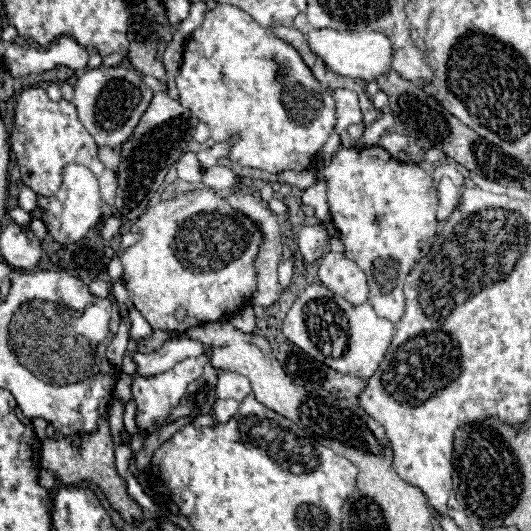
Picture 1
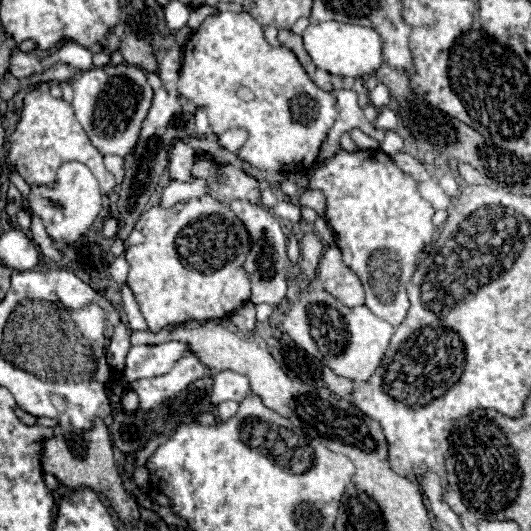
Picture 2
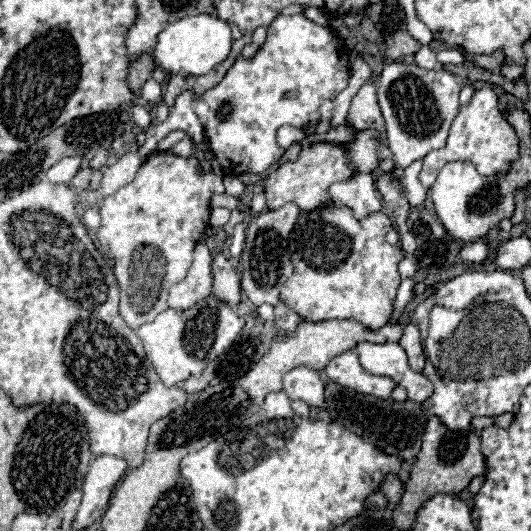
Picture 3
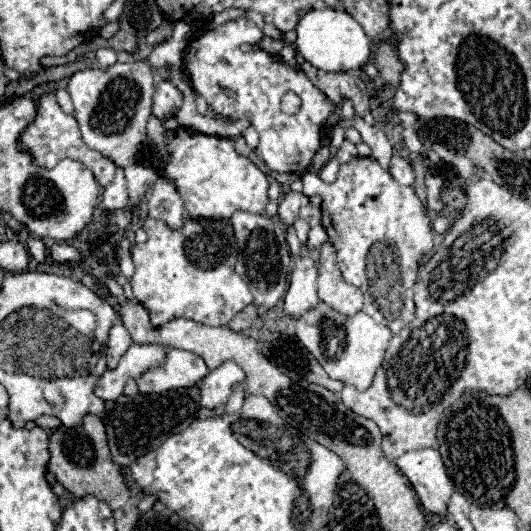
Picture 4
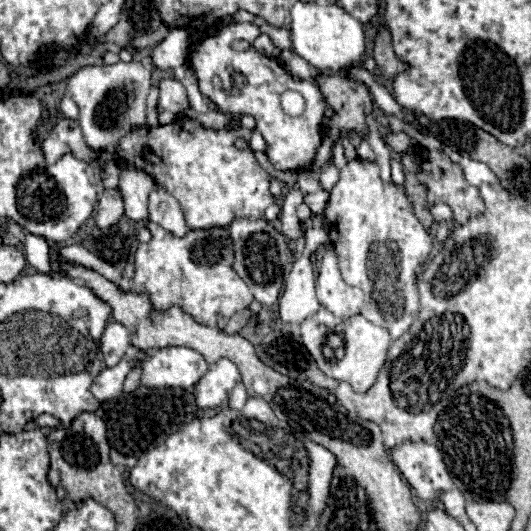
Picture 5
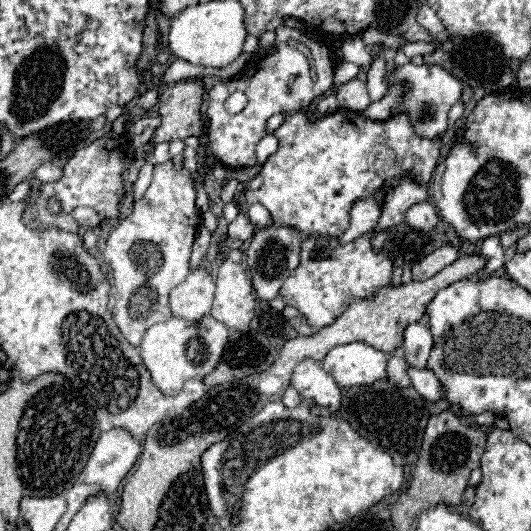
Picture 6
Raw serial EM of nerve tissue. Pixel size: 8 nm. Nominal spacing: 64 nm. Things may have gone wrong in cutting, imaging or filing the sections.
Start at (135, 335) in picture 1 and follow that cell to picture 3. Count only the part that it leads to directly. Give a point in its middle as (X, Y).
(404, 293)

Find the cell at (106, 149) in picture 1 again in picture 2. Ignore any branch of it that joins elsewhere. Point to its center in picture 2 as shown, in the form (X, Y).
(115, 164)

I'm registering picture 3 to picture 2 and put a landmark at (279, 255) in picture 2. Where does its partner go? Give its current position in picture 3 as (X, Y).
(251, 255)

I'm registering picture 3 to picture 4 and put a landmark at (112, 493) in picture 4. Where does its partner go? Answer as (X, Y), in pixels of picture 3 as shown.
(418, 493)

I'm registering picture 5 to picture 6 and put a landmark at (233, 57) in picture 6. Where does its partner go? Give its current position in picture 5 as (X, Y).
(297, 57)

